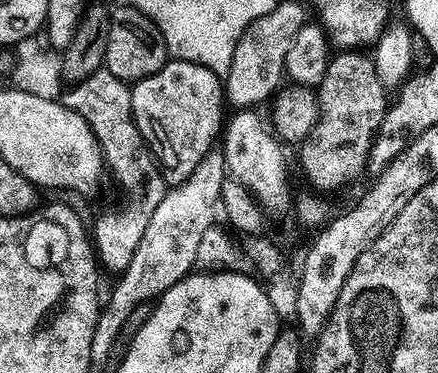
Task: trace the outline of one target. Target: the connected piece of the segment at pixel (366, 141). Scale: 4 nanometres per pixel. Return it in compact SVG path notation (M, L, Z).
M359 48L346 49L333 56L318 86L320 118L318 123L314 123L314 131L310 131L310 135L298 146L300 163L309 181L320 189L348 185L360 172L368 169L368 154L390 104L375 60L360 52Z

